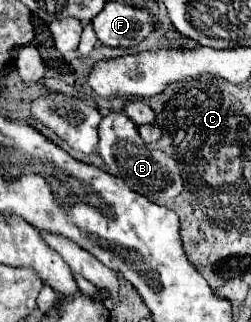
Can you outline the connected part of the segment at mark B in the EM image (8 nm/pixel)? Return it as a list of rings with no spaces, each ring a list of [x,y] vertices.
[[[110,113],[102,119],[98,155],[104,159],[106,171],[110,175],[120,177],[132,191],[148,197],[150,201],[170,201],[184,189],[180,163],[176,159],[170,159],[170,155],[156,149],[154,145],[146,145],[136,125],[124,113]]]

